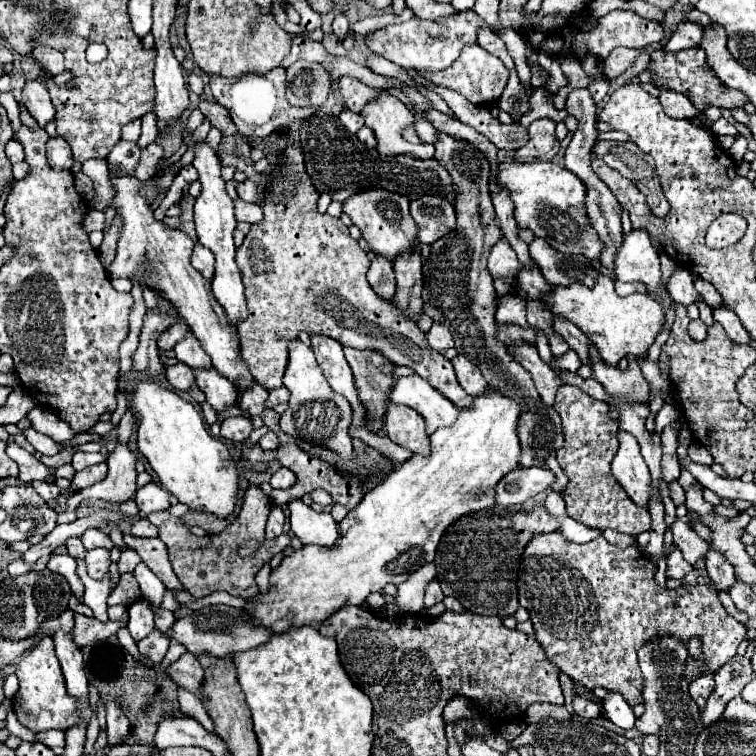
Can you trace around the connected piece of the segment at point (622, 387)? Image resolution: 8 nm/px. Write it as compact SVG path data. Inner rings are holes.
M590 347L590 359L592 359L592 373L594 379L604 385L604 389L612 397L620 397L628 403L646 403L650 385L642 377L642 371L638 369L636 361L630 361L630 367L626 371L620 371L618 367L610 367L600 359L598 349Z

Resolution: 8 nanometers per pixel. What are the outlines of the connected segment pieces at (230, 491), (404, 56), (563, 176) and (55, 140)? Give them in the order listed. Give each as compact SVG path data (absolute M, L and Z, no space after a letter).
M138 381L130 397L140 421L138 449L152 465L162 487L192 511L226 519L238 501L238 469L228 447L206 431L196 407L174 391L162 389L156 383Z
M460 11L460 13L454 13L450 19L442 19L442 23L410 19L402 25L386 25L382 29L376 29L364 35L364 41L370 47L370 51L386 57L388 61L404 69L414 67L416 71L434 73L434 71L442 71L450 67L450 63L458 59L458 53L464 45L478 43L478 31L482 25L486 25L484 19L478 17L474 11Z
M504 161L498 165L496 183L500 189L506 189L510 193L518 227L530 229L536 237L544 239L550 247L562 253L580 253L588 259L596 259L600 255L602 241L594 233L594 229L590 227L590 219L586 217L586 187L574 173L558 167L552 161Z
M50 137L46 143L46 153L48 153L48 163L50 167L72 167L72 151L70 145L60 137Z

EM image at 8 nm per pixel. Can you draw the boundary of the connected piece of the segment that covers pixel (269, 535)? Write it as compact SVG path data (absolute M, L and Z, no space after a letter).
M272 505L268 525L266 525L266 539L274 539L274 537L282 535L282 527L284 527L284 513L280 507Z

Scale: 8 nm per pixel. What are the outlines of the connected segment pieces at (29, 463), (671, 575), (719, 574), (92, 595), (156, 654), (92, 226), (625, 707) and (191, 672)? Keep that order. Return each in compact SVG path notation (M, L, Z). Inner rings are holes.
M14 441L8 443L8 455L18 463L20 467L20 473L18 473L18 479L24 481L24 483L32 483L36 479L46 479L48 475L48 467L42 465L32 453L24 451L22 447L18 447Z
M674 549L674 553L668 555L668 569L666 569L666 577L668 579L682 579L692 569L694 567L690 563L686 563L686 559L682 557L682 553L678 549Z
M710 549L706 555L706 571L708 571L708 579L714 583L716 591L728 591L736 583L734 567L722 555L718 555L714 549Z
M78 561L76 573L78 573L80 581L86 587L86 591L84 591L84 605L88 605L94 611L94 617L96 619L108 621L108 615L106 615L106 599L110 595L110 575L106 579L102 579L102 581L90 579L88 573L86 573L84 561Z
M156 629L156 631L152 631L148 637L144 637L142 641L138 641L138 651L140 651L144 657L148 657L154 665L158 665L158 663L164 659L168 645L170 645L170 641L162 635L162 631Z
M90 209L88 215L86 215L86 219L84 219L84 229L88 233L92 233L92 231L102 231L104 227L106 227L104 213L102 211L96 211L96 209Z
M610 693L604 699L604 717L620 729L632 729L636 721L632 707L622 699L620 693Z
M184 653L178 661L174 661L166 673L184 689L192 691L194 695L200 697L200 685L204 677L204 669L200 667L198 659L192 653Z

